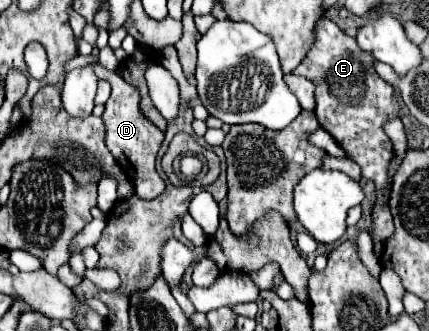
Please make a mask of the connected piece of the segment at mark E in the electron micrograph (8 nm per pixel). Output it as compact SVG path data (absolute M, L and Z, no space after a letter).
M322 18L316 26L316 42L304 56L304 60L296 66L294 74L306 76L316 84L316 120L318 124L330 132L330 136L352 156L352 160L362 168L362 176L372 180L378 190L376 204L372 208L372 242L374 254L380 256L386 240L394 232L392 214L388 198L384 198L384 188L390 186L388 164L394 158L394 148L390 138L384 134L384 120L398 116L398 100L394 88L388 86L372 68L374 58L362 52L354 38L346 36L332 20Z

